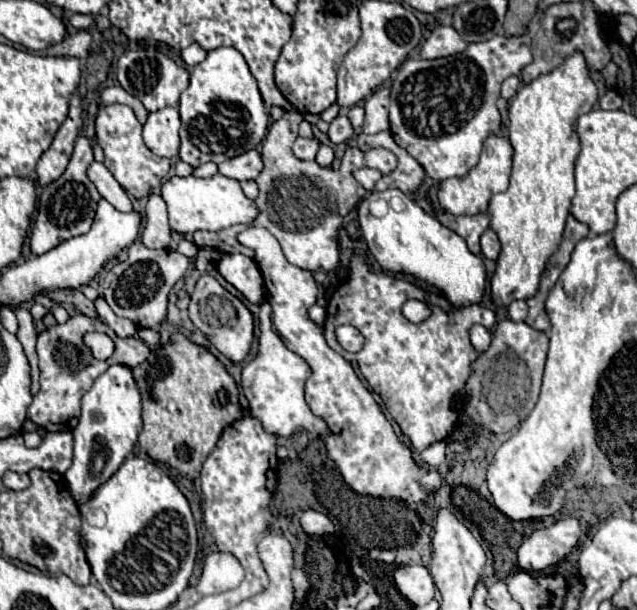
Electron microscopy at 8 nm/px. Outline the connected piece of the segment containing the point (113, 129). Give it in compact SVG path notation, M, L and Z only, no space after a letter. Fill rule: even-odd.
M110 104L100 110L96 118L96 134L98 142L104 150L104 166L112 172L112 176L120 182L120 186L126 190L128 196L134 198L146 198L154 186L160 184L160 180L166 178L170 170L170 160L154 156L150 148L146 148L142 140L142 124L138 122L134 110L126 104Z

